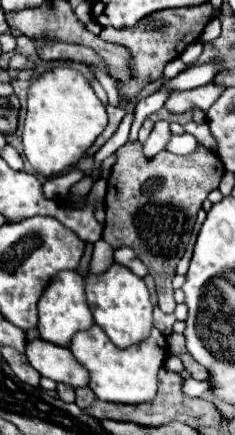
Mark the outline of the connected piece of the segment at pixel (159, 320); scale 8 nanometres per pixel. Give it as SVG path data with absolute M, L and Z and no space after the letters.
M154 308L154 326L160 328L166 336L172 332L172 322L174 322L174 320L176 320L174 316L164 314L160 308Z

